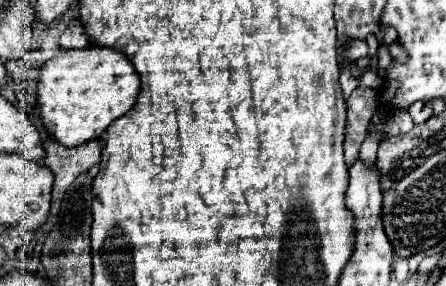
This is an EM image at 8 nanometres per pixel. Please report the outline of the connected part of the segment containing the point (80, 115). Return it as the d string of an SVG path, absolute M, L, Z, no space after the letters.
M105 46L63 50L41 66L37 86L43 124L63 146L79 146L99 138L113 120L123 116L135 104L137 94L139 74L135 74L129 58Z

